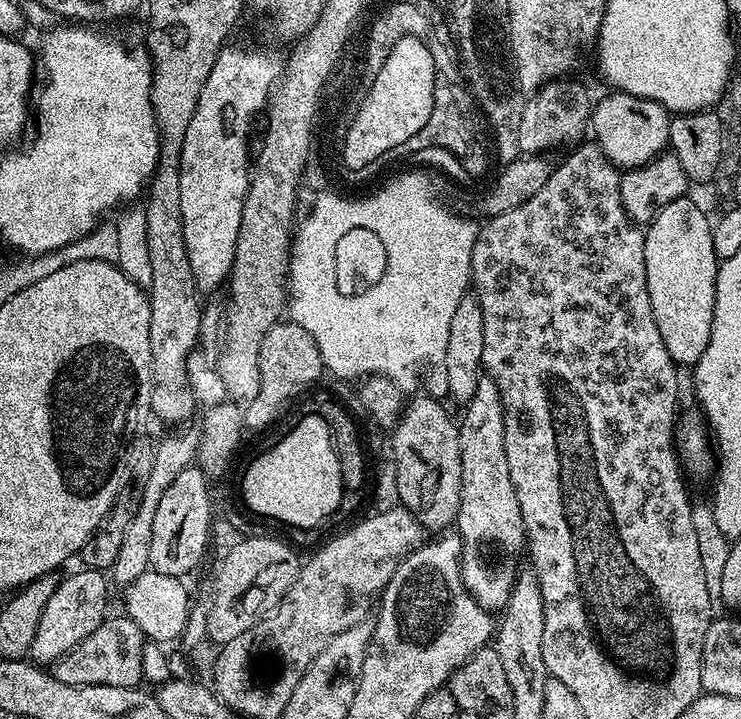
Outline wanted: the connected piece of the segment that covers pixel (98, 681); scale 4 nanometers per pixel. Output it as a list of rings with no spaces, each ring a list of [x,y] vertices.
[[[119,614],[113,618],[105,618],[78,646],[71,648],[62,658],[51,665],[50,671],[58,682],[66,682],[70,686],[126,686],[137,687],[144,680],[142,670],[142,654],[146,637],[142,629],[129,620],[127,615]]]

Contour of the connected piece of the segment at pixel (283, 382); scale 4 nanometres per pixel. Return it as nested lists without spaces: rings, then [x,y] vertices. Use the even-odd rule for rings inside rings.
[[[278,322],[266,334],[266,338],[262,338],[258,370],[258,396],[254,398],[254,402],[250,402],[244,419],[245,429],[248,430],[270,427],[283,414],[288,400],[294,399],[299,392],[306,391],[319,378],[320,372],[325,371],[325,366],[314,338],[310,338],[310,334],[302,330],[302,326],[291,322]]]

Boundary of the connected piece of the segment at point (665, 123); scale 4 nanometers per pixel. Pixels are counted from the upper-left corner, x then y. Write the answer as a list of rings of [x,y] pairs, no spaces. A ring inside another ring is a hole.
[[[610,92],[593,107],[590,117],[592,134],[600,149],[621,170],[637,168],[652,161],[666,149],[671,115],[667,108],[652,99],[642,99],[624,92]]]

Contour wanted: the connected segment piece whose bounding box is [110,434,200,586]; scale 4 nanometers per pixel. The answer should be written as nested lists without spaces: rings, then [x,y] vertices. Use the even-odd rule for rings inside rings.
[[[199,435],[176,436],[173,440],[164,440],[156,448],[156,453],[151,453],[152,469],[149,470],[147,478],[142,482],[144,488],[138,493],[140,505],[126,530],[126,538],[122,540],[122,547],[118,550],[118,558],[114,558],[110,569],[110,580],[113,585],[121,584],[127,586],[134,582],[150,568],[150,538],[154,535],[154,513],[158,511],[158,501],[162,499],[162,494],[166,494],[166,489],[182,470],[186,470],[197,459],[200,447]]]

